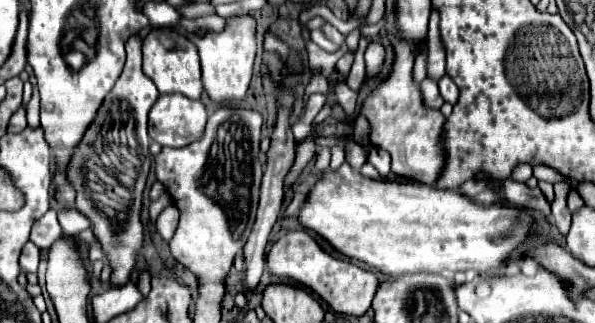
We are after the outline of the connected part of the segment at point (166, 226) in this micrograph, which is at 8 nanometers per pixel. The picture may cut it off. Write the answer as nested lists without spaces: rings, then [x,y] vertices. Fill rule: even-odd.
[[[169,205],[169,207],[165,207],[165,209],[161,211],[161,215],[159,215],[159,219],[157,219],[157,231],[159,231],[159,235],[161,235],[165,241],[169,241],[169,239],[173,237],[175,227],[177,227],[177,221],[179,221],[179,211],[177,211],[173,205]]]

